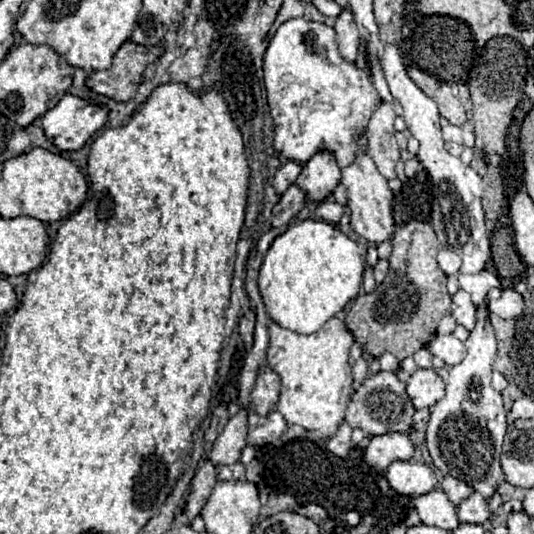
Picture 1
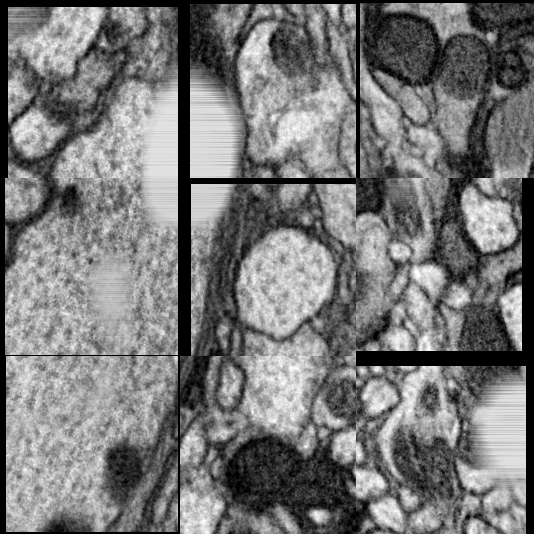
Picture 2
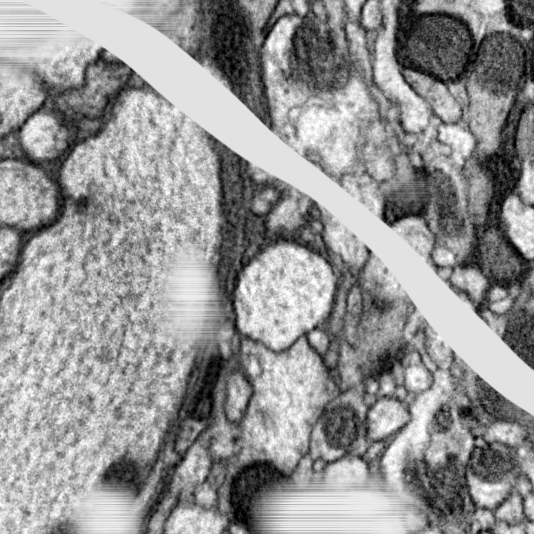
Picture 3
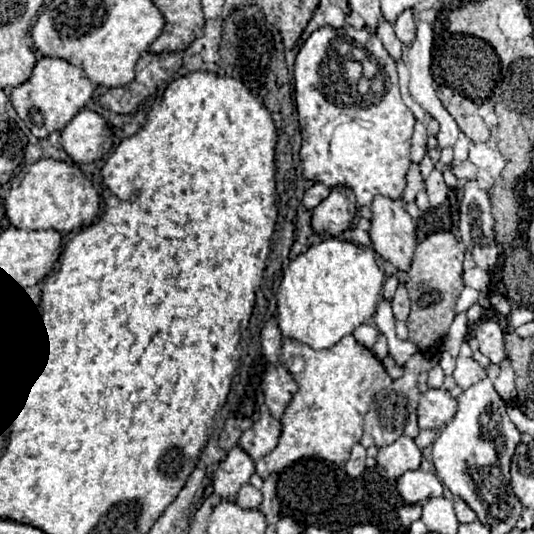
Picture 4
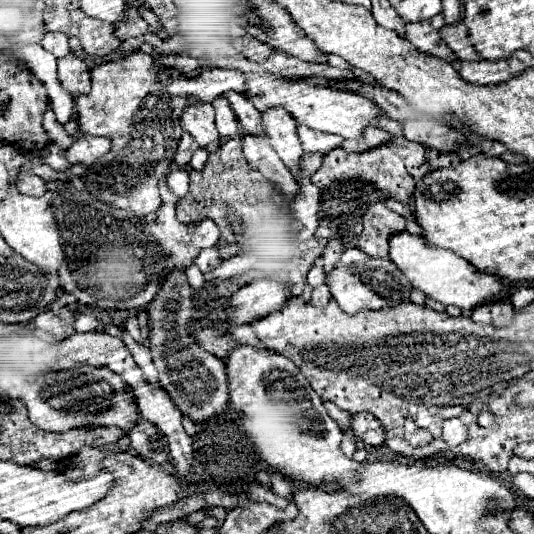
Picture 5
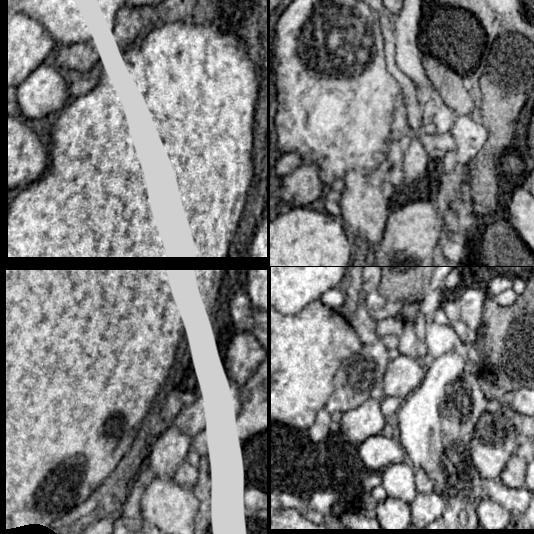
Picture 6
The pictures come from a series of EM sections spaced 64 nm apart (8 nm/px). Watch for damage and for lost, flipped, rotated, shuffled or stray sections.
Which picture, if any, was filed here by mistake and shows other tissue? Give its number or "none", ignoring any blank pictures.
5

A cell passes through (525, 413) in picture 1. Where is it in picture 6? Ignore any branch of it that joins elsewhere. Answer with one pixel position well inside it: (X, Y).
(526, 402)

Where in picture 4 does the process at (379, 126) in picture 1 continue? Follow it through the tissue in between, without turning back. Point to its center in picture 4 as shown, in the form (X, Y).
(414, 184)

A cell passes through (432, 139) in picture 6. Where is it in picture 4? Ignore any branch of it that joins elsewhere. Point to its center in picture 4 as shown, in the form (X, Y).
(466, 170)

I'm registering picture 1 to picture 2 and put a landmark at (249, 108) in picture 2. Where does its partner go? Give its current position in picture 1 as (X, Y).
(278, 107)

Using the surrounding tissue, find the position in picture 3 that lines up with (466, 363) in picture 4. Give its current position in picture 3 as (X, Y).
(416, 373)

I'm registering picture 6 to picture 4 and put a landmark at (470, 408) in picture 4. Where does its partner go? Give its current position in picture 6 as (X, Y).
(441, 374)

